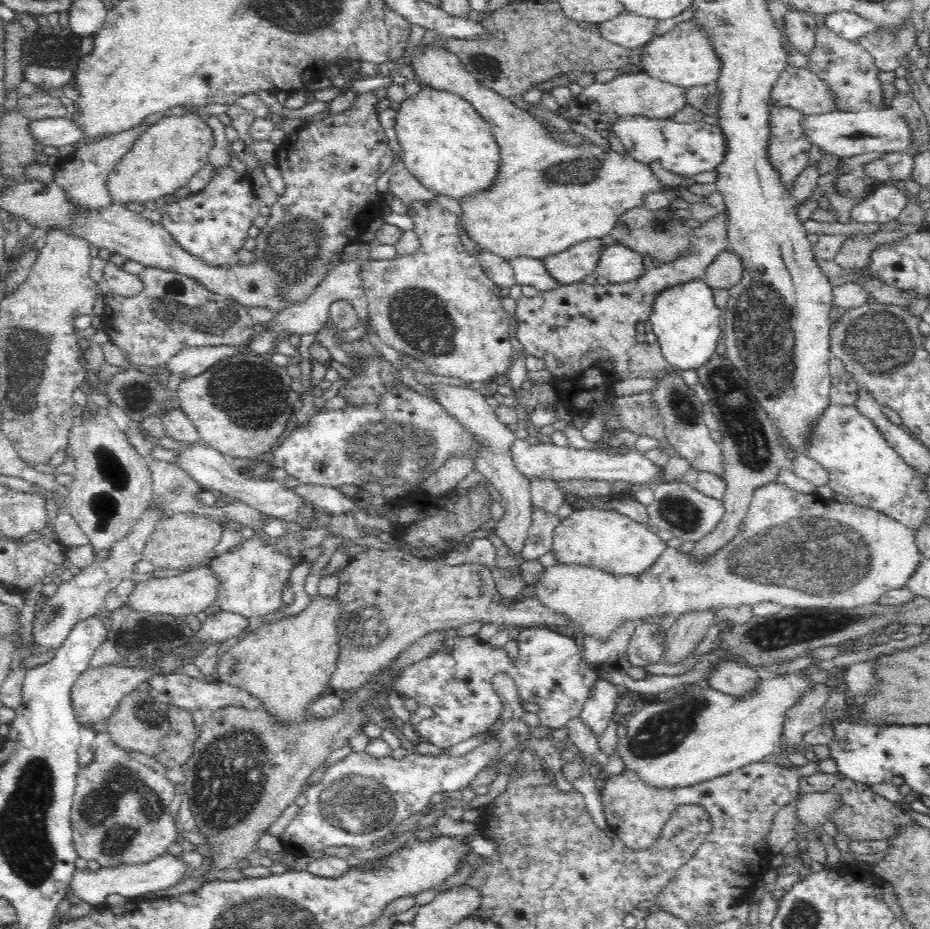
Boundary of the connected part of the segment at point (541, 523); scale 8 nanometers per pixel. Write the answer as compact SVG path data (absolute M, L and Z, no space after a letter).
M533 508L532 524L526 542L520 552L520 560L530 562L553 550L554 530L558 526L558 518L547 518L537 508Z

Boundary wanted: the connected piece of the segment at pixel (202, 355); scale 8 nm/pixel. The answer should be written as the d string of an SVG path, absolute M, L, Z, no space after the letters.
M205 347L204 349L185 349L176 354L166 365L172 378L190 379L200 376L216 361L238 352L234 347Z

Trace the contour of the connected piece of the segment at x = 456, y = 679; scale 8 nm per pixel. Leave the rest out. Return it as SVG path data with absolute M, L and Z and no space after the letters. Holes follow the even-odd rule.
M537 626L521 628L518 642L518 654L512 656L504 645L492 646L489 643L481 642L477 636L471 634L466 637L448 638L446 644L432 658L428 658L426 662L420 662L420 664L408 668L406 672L402 672L401 682L397 685L398 693L414 699L418 705L426 704L434 710L433 719L424 720L416 726L416 732L420 738L424 737L427 742L445 750L478 733L487 734L490 726L502 719L502 714L506 710L503 698L498 696L492 684L492 678L500 672L506 672L514 679L518 687L519 697L524 703L538 706L542 725L552 729L560 729L565 727L570 718L579 716L583 712L588 694L590 694L590 690L598 678L596 671L590 670L583 659L579 638L554 632L548 627ZM445 646L452 646L452 654L446 652Z

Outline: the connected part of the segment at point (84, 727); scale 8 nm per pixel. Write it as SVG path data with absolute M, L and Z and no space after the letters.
M127 666L88 668L71 690L72 711L76 725L82 732L92 733L93 737L107 734L107 727L116 706L144 681L150 681L147 670L136 670Z

